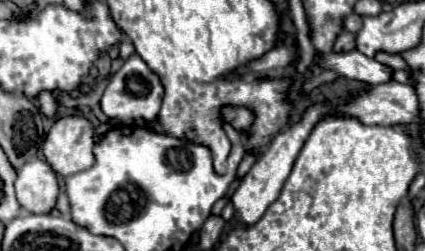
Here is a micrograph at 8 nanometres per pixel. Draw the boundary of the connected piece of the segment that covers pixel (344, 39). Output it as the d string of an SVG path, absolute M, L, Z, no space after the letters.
M342 32L342 34L336 38L336 42L334 42L334 50L336 50L336 52L344 52L344 50L348 50L348 48L354 48L354 34Z

